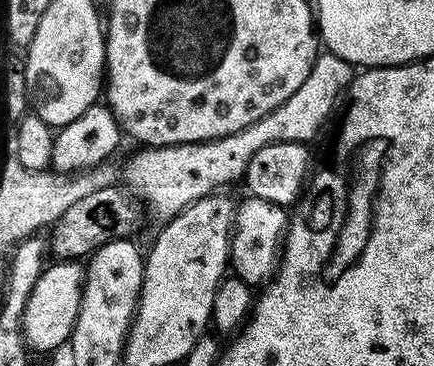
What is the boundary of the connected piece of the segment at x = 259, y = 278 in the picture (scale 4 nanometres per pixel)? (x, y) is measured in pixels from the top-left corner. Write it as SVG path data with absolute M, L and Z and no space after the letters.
M251 196L239 199L232 215L232 239L228 249L230 270L235 277L253 288L263 287L271 279L276 272L289 217L285 207L270 204L270 200L258 200Z

